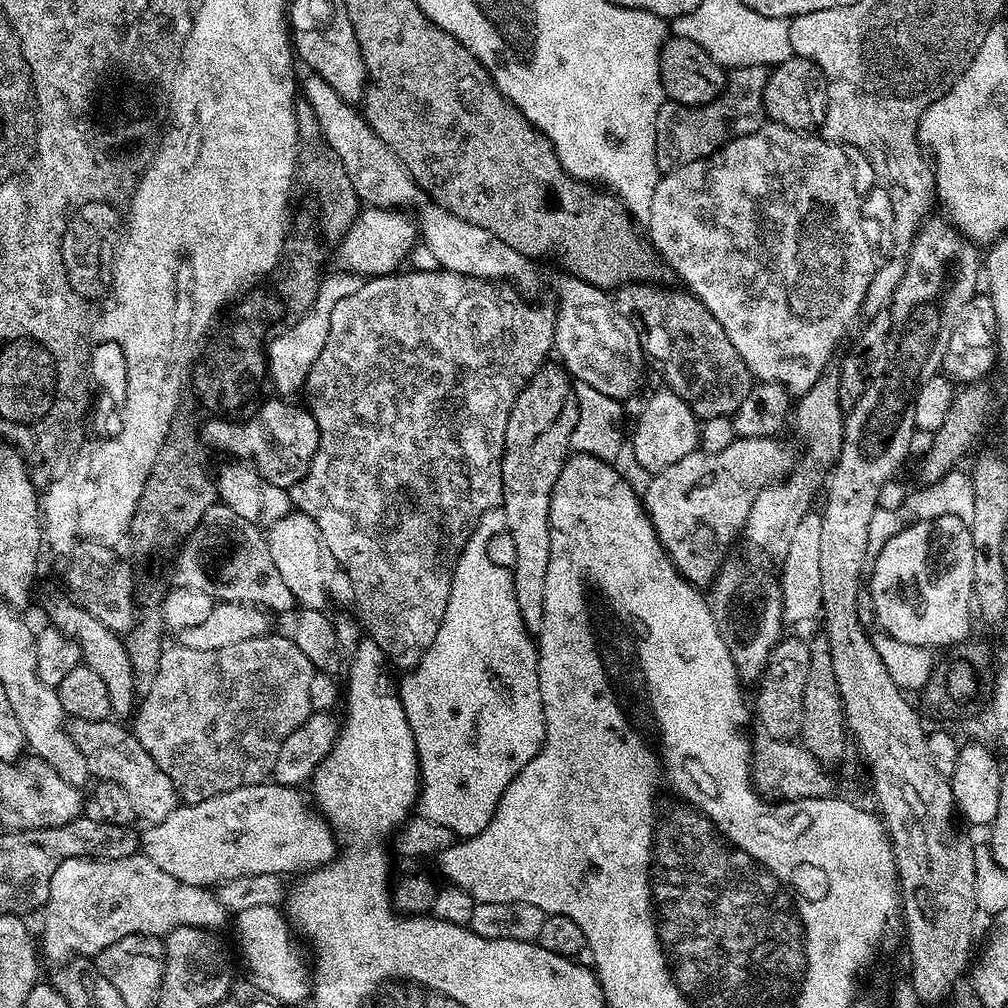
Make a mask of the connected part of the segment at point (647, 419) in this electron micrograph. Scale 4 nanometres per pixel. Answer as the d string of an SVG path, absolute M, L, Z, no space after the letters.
M660 386L645 402L636 420L636 429L632 432L632 456L637 466L645 468L648 474L661 472L666 466L674 466L678 458L686 458L686 454L697 451L700 430L698 417L692 413L688 403L671 388Z

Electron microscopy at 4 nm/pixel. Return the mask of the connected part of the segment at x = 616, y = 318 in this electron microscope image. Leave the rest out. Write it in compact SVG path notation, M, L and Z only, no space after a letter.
M564 278L560 284L560 312L555 313L556 329L554 330L555 355L560 355L559 363L563 365L573 381L594 386L594 390L619 402L626 401L627 396L636 392L640 379L644 376L644 364L646 365L646 353L642 347L641 333L637 332L631 320L627 320L616 309L613 297L603 288L595 288L585 280Z

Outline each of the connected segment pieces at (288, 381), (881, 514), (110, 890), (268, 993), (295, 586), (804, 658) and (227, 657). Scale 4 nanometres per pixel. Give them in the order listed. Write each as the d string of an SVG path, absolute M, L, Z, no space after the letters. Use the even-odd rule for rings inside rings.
M335 271L334 274L325 275L319 284L318 293L315 294L314 302L308 308L307 313L294 326L285 329L284 333L272 338L266 348L268 358L268 378L279 397L288 398L299 387L305 385L309 370L317 360L326 344L326 337L330 330L331 311L337 306L342 298L349 297L360 288L361 277L350 272Z
M953 470L933 484L916 486L916 489L905 498L901 504L893 508L877 506L874 510L874 518L870 518L870 534L866 537L869 553L875 554L894 538L903 528L917 524L919 520L933 520L939 516L953 516L965 522L971 521L974 514L974 486L971 475L967 471Z
M143 854L118 858L117 860L93 860L87 856L79 856L78 858L63 860L58 866L58 870L54 870L54 878L50 878L48 900L44 904L42 915L44 915L44 944L42 940L42 952L43 955L45 952L50 959L56 960L55 962L67 962L73 958L95 958L99 956L102 950L106 950L106 946L110 946L114 942L118 942L130 934L163 937L167 933L173 932L175 928L181 928L182 926L220 930L220 927L224 924L224 919L226 919L226 924L226 921L230 916L229 912L220 905L219 897L215 891L209 890L207 887L188 885L186 882L179 881L176 877L171 877L170 874L159 869L148 856Z
M250 906L250 910L235 913L231 924L236 931L236 948L244 955L244 968L260 991L257 993L281 1005L305 1003L310 996L310 964L304 961L305 949L292 941L294 932L285 913L277 906Z
M293 510L283 520L271 524L266 532L266 541L276 572L282 574L286 590L290 590L293 601L301 609L324 610L328 608L327 604L331 600L336 604L353 603L354 588L346 570L342 570L338 558L330 554L318 526L306 513Z
M785 635L774 646L774 650L769 654L768 661L764 667L764 673L760 675L756 688L756 708L754 704L754 716L760 719L760 724L764 727L765 737L774 740L795 741L800 735L802 726L802 694L806 694L806 674L810 670L810 650L809 641L799 640L796 636Z
M275 634L255 636L249 640L234 642L234 646L222 646L218 650L190 650L183 646L175 647L168 646L163 649L150 692L142 697L134 712L134 721L136 720L134 735L142 746L142 750L146 750L146 754L150 754L150 758L154 758L154 762L158 762L158 766L162 766L166 778L170 778L170 782L174 782L177 797L185 805L200 803L204 799L214 798L215 795L244 787L247 784L267 781L272 776L272 767L278 758L278 750L282 746L282 742L286 742L290 733L300 727L300 723L314 710L314 706L310 702L310 678L314 671L310 659L298 650L298 646L288 634L284 634L284 636L275 636Z

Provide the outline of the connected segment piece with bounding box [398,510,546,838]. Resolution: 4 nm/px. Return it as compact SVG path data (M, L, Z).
M493 510L482 514L482 518L477 520L476 527L473 528L472 535L468 537L466 546L454 566L450 598L446 602L446 614L442 618L442 626L438 626L438 634L434 634L434 642L430 642L423 658L416 663L415 668L405 675L408 677L398 684L400 702L404 707L406 722L410 722L410 730L414 734L416 757L420 763L419 815L424 816L430 822L438 823L439 826L448 827L456 838L476 836L482 830L486 830L506 786L510 786L510 782L514 782L514 778L520 773L522 766L526 766L526 762L530 762L530 758L534 758L534 754L538 754L546 734L546 718L544 717L542 694L538 686L538 670L536 669L538 646L528 632L527 626L523 624L522 615L519 614L511 571L507 567L503 568L502 565L495 564L491 554L488 553L488 543L499 532L501 534L504 531L504 518L499 511Z

